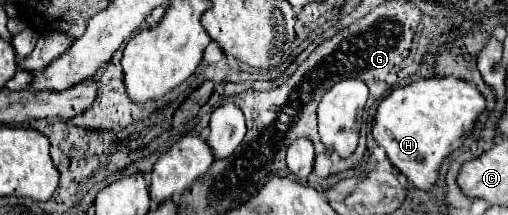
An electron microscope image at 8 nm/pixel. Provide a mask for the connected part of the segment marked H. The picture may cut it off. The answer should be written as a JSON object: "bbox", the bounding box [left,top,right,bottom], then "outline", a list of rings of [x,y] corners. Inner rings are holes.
{"bbox":[371,76,485,190],"outline":[[[455,76],[423,78],[395,88],[377,106],[371,134],[385,148],[391,164],[421,190],[431,190],[441,162],[461,146],[477,116],[485,110],[485,98],[471,84]]]}

